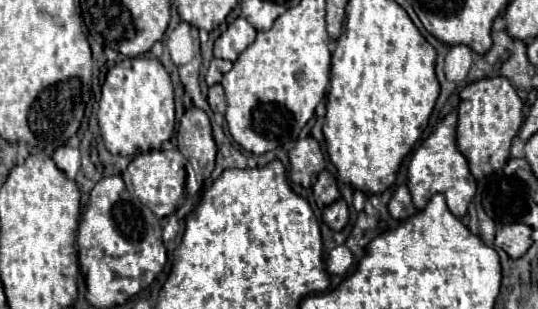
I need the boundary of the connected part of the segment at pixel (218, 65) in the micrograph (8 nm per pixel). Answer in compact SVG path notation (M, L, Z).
M213 59L211 61L211 65L209 65L209 71L207 71L207 75L205 75L205 79L207 79L207 85L215 85L215 83L219 83L221 79L223 79L223 75L225 75L225 71L227 71L227 65L229 61L223 61L223 59Z

